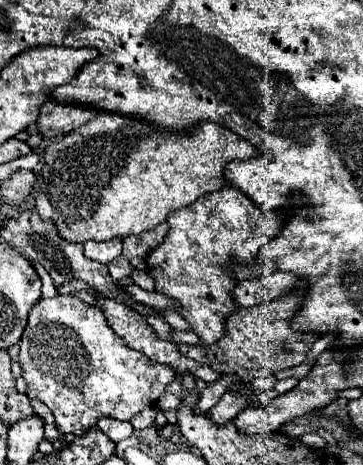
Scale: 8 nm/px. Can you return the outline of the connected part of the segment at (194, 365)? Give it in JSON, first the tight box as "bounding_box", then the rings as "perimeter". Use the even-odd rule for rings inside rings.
{"bounding_box":[98,298,222,382],"perimeter":[[[98,298],[98,306],[104,310],[110,328],[112,328],[118,336],[122,336],[130,348],[140,350],[142,354],[146,354],[146,356],[150,356],[150,358],[154,358],[154,360],[158,360],[158,362],[162,362],[162,364],[170,364],[176,374],[190,372],[192,376],[196,376],[196,378],[200,378],[200,380],[204,380],[204,382],[216,382],[216,380],[222,378],[218,372],[210,370],[210,366],[206,366],[206,364],[202,366],[202,364],[198,364],[198,362],[186,358],[186,356],[182,356],[182,354],[178,352],[178,348],[176,348],[174,342],[168,342],[168,340],[158,338],[158,336],[154,334],[152,326],[146,322],[146,318],[144,318],[142,314],[134,312],[132,308],[128,308],[126,304],[120,304],[120,302],[114,302],[114,300],[108,300],[108,298]]]}

